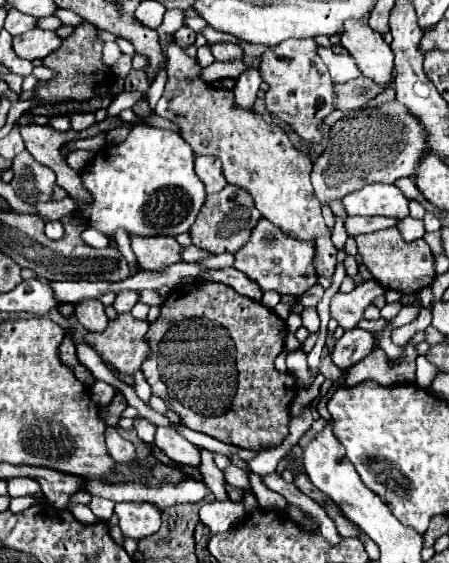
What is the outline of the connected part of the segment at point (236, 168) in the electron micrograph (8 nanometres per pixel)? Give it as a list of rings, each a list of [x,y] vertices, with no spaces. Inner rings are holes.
[[[170,35],[166,41],[168,55],[168,81],[166,89],[154,109],[160,117],[176,123],[180,135],[190,143],[196,155],[214,155],[222,161],[222,171],[228,183],[246,189],[270,223],[280,227],[284,235],[300,241],[310,241],[316,247],[314,269],[318,277],[332,277],[336,267],[336,247],[330,241],[330,229],[326,227],[320,203],[314,197],[310,183],[312,163],[300,153],[278,125],[268,125],[256,111],[242,109],[234,103],[230,89],[216,89],[200,77],[202,67],[196,57],[188,57],[182,47],[176,45]]]

